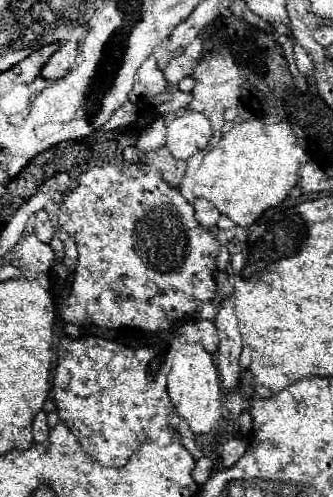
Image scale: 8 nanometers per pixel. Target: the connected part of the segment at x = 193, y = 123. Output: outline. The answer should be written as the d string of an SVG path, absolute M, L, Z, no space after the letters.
M185 111L167 127L167 149L173 159L189 159L213 143L213 127L201 113Z

